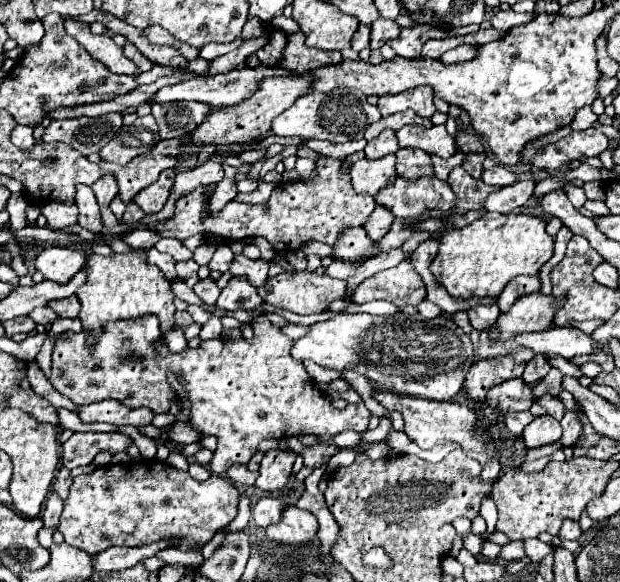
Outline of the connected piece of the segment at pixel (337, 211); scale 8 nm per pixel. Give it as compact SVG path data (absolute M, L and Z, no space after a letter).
M320 155L316 161L316 179L278 185L272 191L268 205L246 205L240 201L230 201L216 213L216 219L202 221L200 225L202 231L186 231L186 195L182 195L176 201L174 215L166 221L160 221L154 227L154 231L160 233L160 237L178 237L178 239L188 239L192 235L202 237L216 235L224 241L264 237L278 253L296 251L310 239L332 245L342 229L360 227L376 205L370 195L358 195L352 189L350 173L342 171L342 167L344 167L342 159L330 159Z

